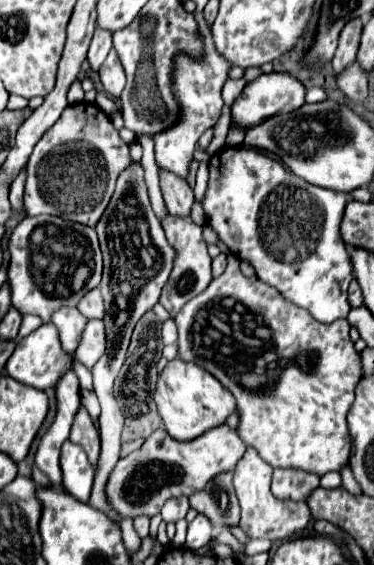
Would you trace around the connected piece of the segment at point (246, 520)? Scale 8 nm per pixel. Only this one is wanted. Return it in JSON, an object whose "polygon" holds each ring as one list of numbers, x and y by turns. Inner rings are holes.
{"polygon":[[252,447,246,449,244,457,238,461,234,469,234,487,240,499,240,507,242,507,240,527,250,539,266,537,272,541,286,541,286,539,292,539,296,533,302,533,308,525,308,505,306,503,280,501,270,493,272,471,274,467,268,465]]}

